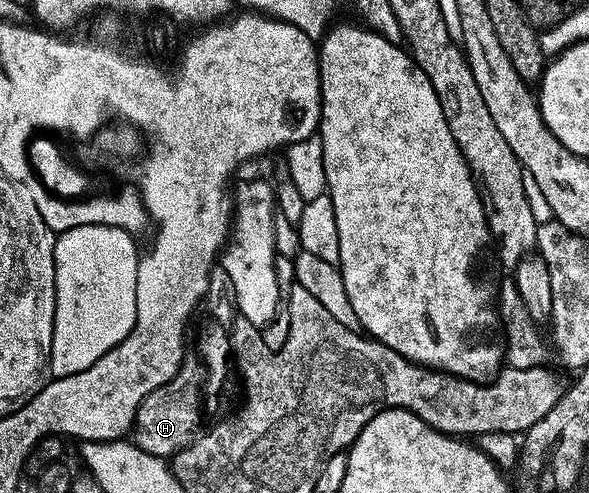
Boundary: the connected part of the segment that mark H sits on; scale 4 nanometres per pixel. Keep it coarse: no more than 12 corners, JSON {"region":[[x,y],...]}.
{"region":[[199,361],[150,392],[134,444],[171,460],[201,437]]}

